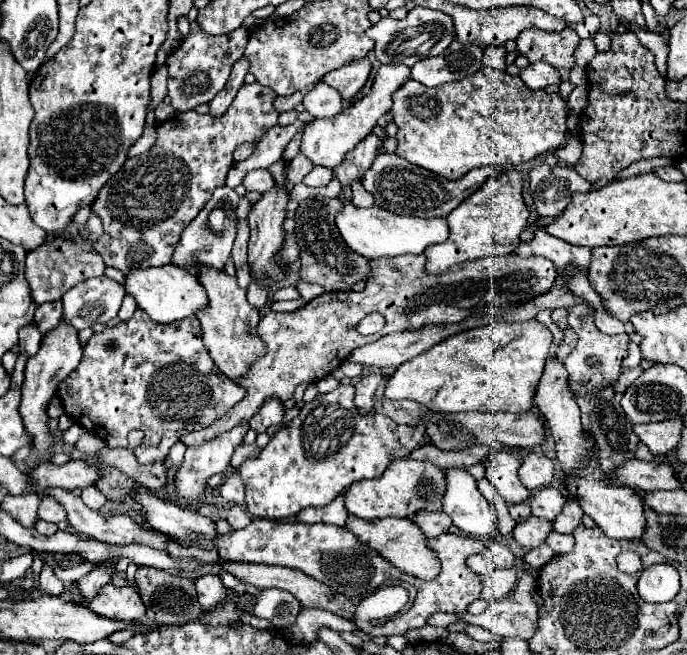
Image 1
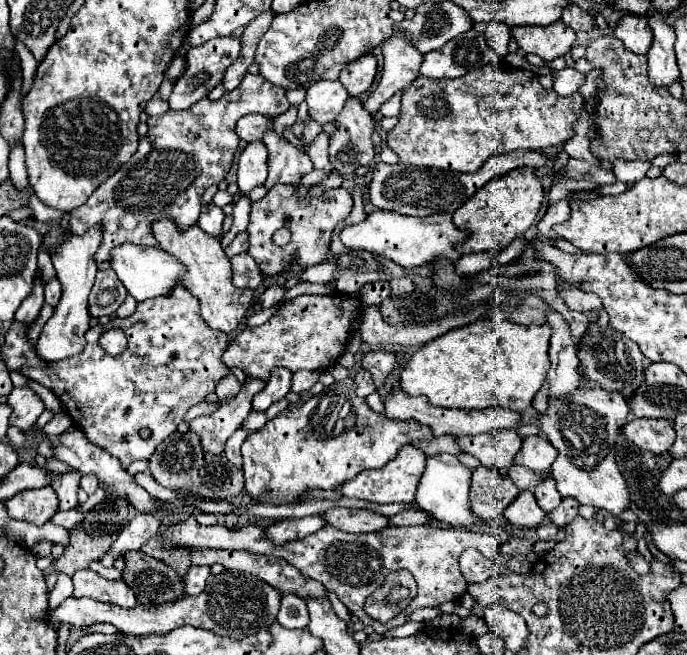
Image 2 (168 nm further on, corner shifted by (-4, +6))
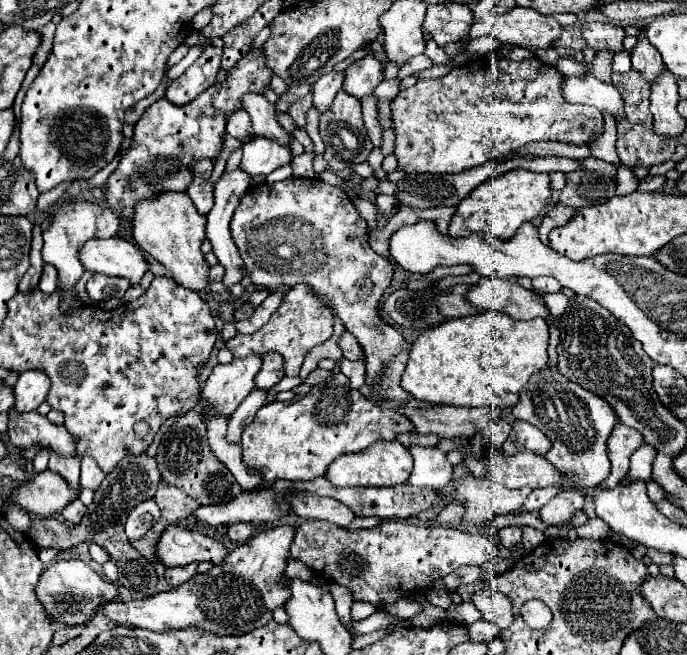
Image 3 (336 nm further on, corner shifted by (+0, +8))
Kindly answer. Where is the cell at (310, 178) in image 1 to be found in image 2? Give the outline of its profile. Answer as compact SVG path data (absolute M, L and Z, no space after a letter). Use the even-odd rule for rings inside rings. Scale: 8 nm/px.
M321 132L315 138L315 142L309 146L307 154L309 154L309 158L311 158L311 162L313 162L313 166L317 170L325 170L327 174L331 174L333 172L333 166L331 166L329 158L327 158L327 148L329 148L329 138Z

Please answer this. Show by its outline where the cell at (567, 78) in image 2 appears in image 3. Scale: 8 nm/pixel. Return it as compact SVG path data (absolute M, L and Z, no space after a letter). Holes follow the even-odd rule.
M589 74L585 78L569 76L563 86L563 94L567 96L567 100L571 104L595 106L597 110L611 114L615 120L623 118L623 114L625 114L623 96L619 94L619 90L613 84L601 82Z

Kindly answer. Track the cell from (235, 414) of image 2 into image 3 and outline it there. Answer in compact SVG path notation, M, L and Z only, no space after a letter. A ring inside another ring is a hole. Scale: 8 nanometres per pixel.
M251 354L247 358L233 358L229 364L217 364L201 390L215 408L221 408L223 416L231 416L243 402L247 392L255 388L255 376L261 368L261 356Z

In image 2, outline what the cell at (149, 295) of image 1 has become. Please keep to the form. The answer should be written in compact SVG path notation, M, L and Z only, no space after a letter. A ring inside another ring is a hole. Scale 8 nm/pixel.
M123 244L117 246L111 252L111 268L121 278L127 292L137 300L143 302L147 298L155 296L171 296L175 284L181 282L181 278L187 274L187 268L177 262L169 252L161 248L149 248L149 246L135 246L135 244Z

